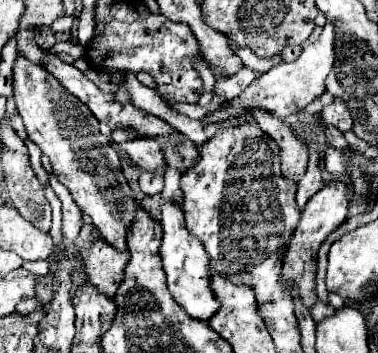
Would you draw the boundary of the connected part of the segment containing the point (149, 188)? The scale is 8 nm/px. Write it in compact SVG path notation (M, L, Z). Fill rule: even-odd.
M142 173L138 183L140 183L142 193L146 193L146 195L158 195L164 187L164 181L160 179L160 175L156 177L156 175L150 175L150 173Z

